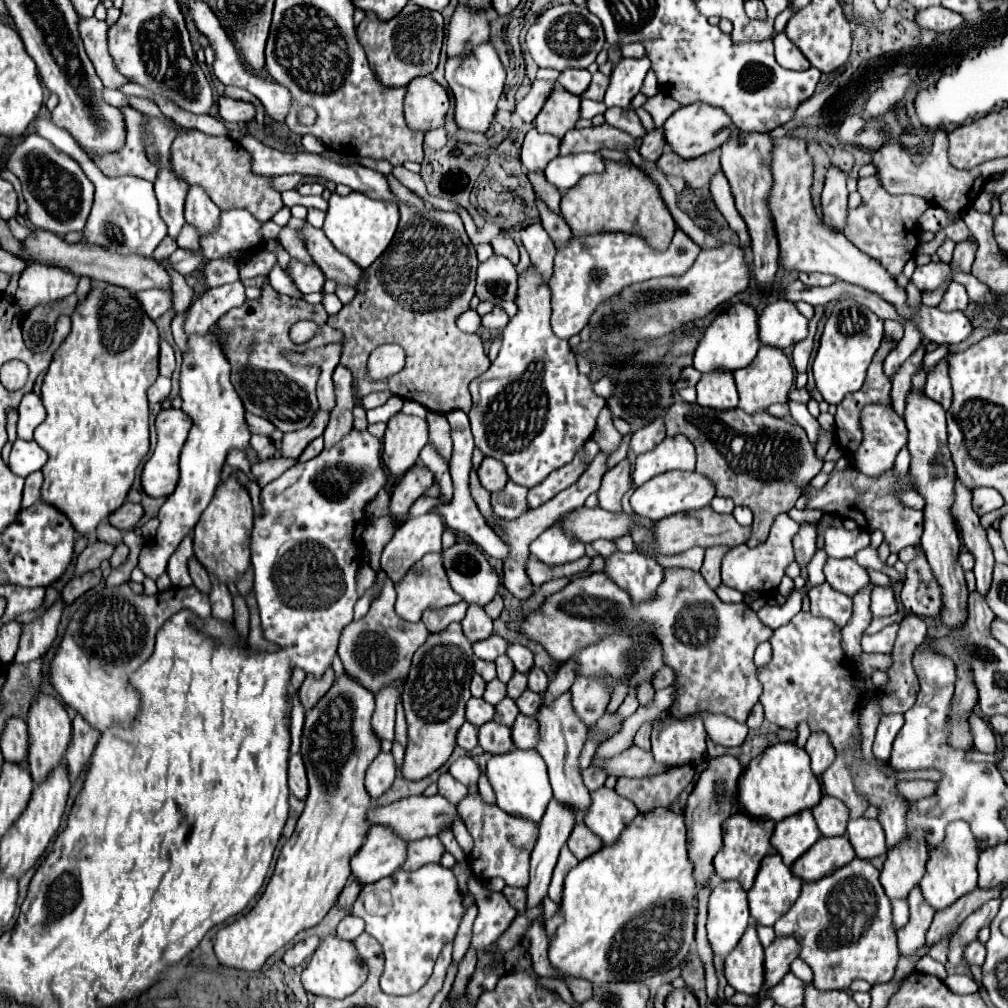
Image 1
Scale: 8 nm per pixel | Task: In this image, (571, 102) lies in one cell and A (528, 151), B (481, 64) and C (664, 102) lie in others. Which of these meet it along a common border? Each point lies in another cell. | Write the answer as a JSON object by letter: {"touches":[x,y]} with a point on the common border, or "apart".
{"A":{"touches":[547,132]},"B":"apart","C":"apart"}

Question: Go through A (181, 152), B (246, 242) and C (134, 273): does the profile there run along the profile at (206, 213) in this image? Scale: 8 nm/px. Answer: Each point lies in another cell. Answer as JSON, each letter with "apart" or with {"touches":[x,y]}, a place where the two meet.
{"A":{"touches":[207,195]},"B":{"touches":[217,229]},"C":"apart"}

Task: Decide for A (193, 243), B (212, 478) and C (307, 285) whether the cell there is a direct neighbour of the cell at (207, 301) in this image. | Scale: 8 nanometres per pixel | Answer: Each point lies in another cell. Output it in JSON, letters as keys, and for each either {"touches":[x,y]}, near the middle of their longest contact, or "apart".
{"A":"apart","B":{"touches":[199,334]},"C":"apart"}

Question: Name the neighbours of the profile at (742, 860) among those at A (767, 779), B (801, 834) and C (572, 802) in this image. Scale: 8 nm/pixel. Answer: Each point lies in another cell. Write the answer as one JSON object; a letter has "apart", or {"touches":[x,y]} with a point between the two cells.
{"A":{"touches":[758,816]},"B":{"touches":[771,837]},"C":"apart"}

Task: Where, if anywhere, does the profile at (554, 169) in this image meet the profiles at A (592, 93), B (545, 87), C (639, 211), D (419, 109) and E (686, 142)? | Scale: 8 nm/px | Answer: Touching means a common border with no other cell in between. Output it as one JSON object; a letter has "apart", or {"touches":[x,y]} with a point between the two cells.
{"A":"apart","B":"apart","C":{"touches":[586,176]},"D":"apart","E":"apart"}

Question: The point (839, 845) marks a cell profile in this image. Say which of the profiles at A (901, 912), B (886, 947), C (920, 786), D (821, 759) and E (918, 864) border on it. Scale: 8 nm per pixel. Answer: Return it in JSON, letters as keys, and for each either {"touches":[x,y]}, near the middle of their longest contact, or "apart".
{"A":"apart","B":{"touches":[830,872]},"C":"apart","D":"apart","E":"apart"}

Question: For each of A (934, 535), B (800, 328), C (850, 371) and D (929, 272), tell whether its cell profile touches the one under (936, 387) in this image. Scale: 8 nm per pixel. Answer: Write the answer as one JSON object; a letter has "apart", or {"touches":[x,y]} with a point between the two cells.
{"A":{"touches":[936,402]},"B":"apart","C":"apart","D":"apart"}

